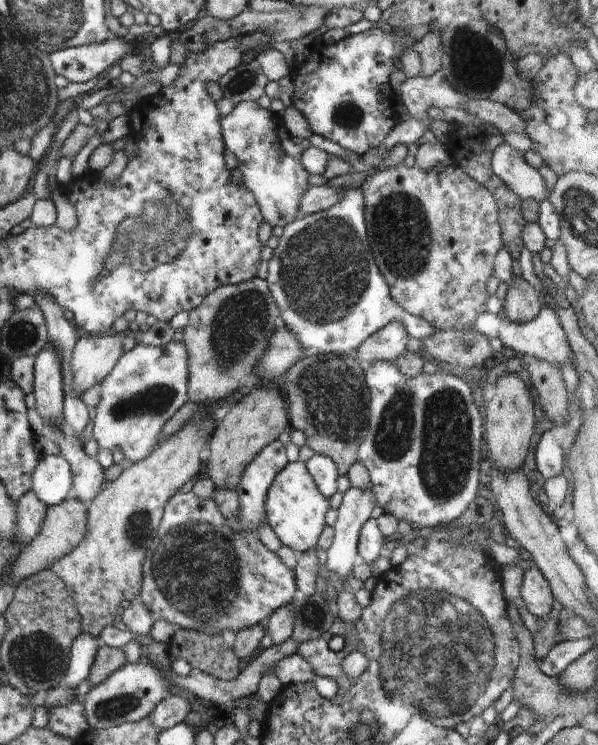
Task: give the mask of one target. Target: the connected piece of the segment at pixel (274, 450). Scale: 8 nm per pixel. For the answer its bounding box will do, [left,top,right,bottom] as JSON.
[233,438,288,532]

